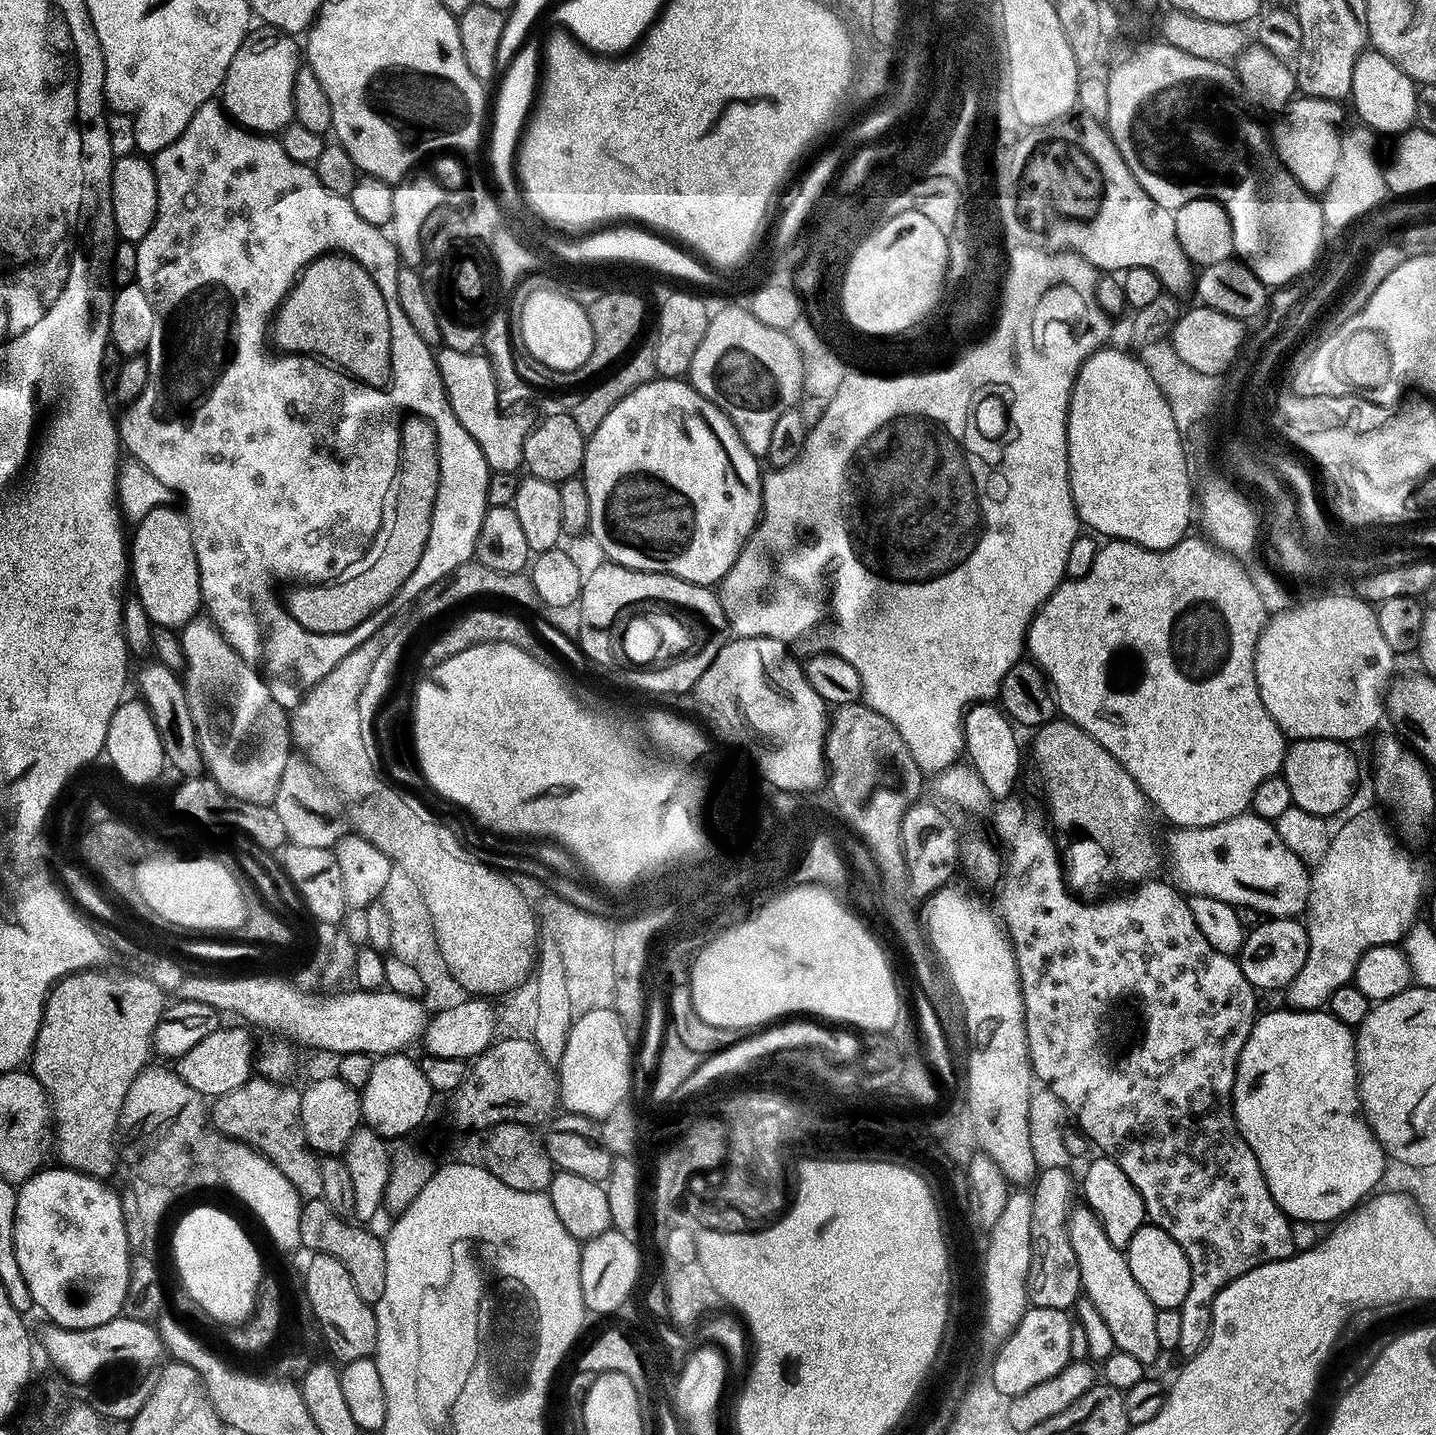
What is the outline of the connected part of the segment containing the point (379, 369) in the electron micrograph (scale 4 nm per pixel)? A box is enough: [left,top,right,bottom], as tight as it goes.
[270,256,391,389]

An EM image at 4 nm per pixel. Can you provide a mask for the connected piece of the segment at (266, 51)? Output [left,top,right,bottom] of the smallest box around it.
[222,27,302,134]

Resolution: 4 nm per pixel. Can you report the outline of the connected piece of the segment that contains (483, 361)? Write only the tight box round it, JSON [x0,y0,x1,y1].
[435,347,534,473]

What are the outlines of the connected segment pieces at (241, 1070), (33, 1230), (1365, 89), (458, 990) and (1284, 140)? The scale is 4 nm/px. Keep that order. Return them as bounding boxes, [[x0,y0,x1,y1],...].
[[176,1027,256,1098],[14,1166,131,1328],[1350,50,1418,134],[382,870,466,1010],[1279,96,1346,194]]

